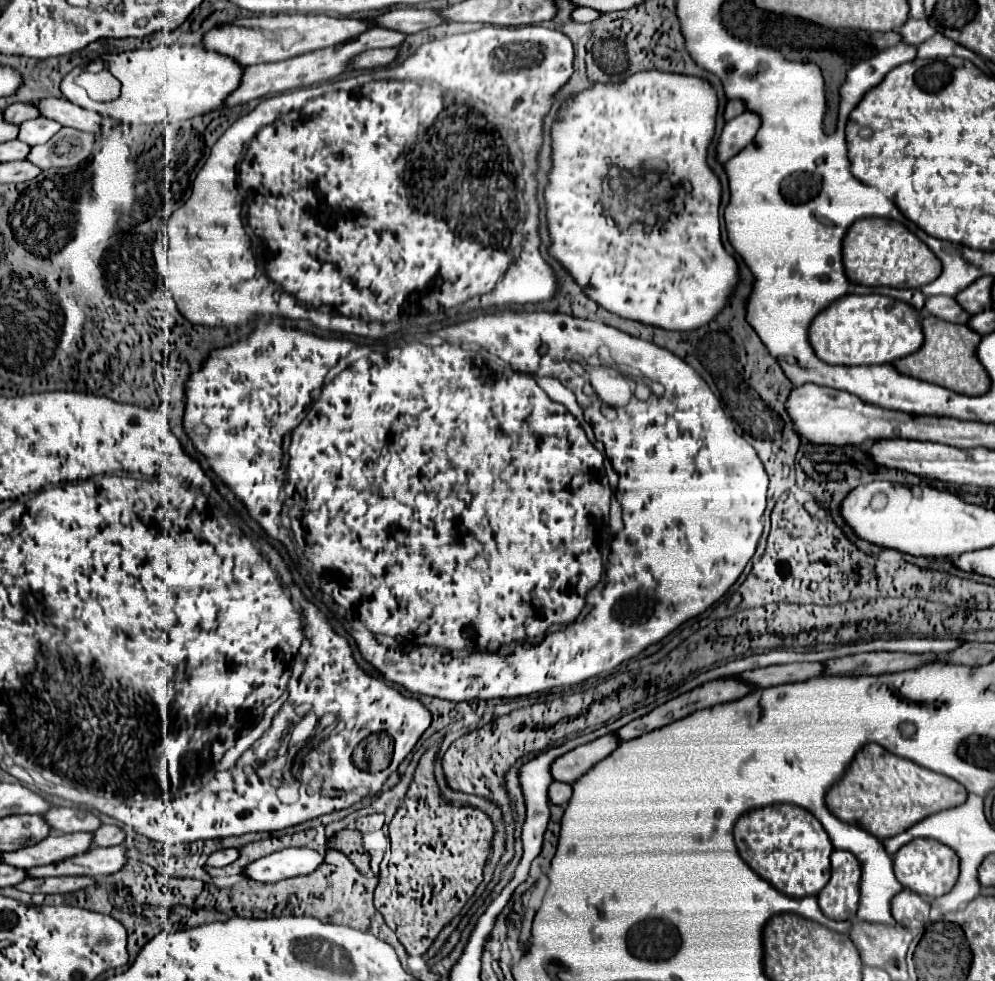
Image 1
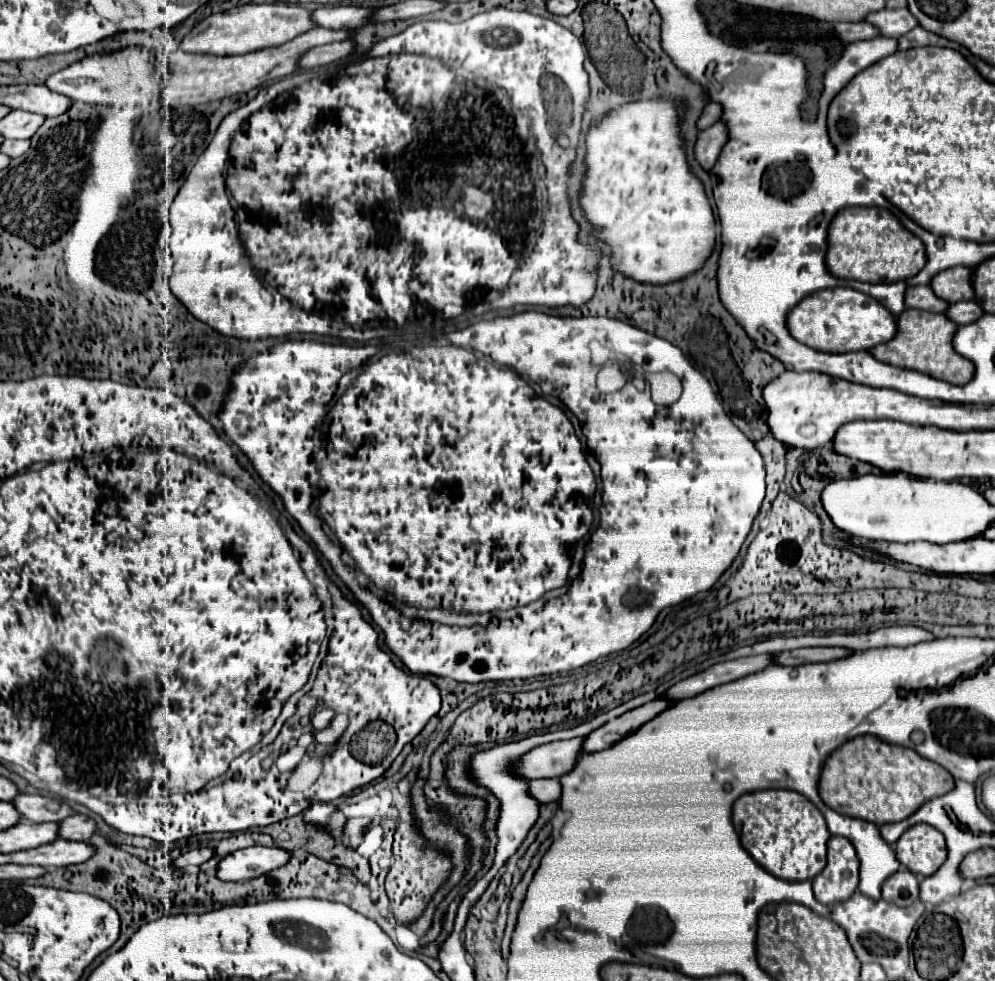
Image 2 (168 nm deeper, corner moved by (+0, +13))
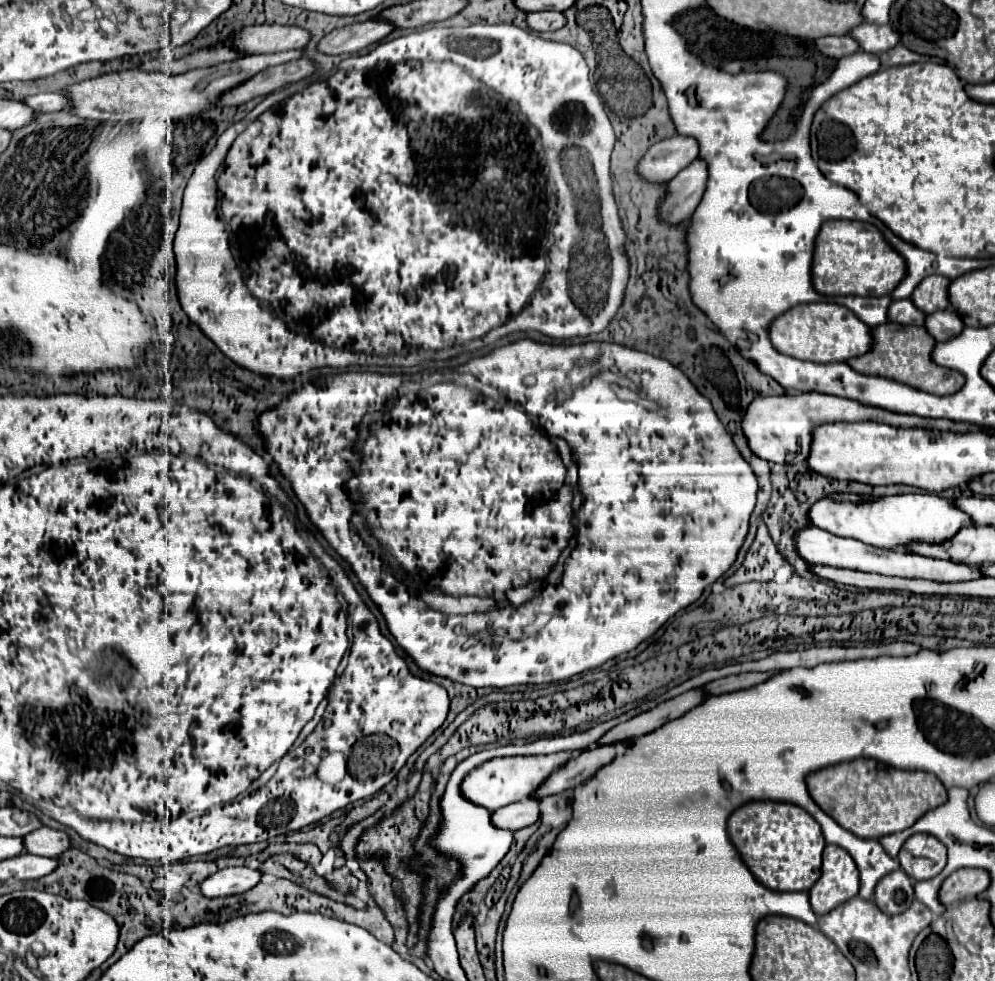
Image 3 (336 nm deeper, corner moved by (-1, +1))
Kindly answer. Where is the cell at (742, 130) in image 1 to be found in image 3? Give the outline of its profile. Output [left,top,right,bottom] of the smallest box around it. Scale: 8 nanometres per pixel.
[661,158,707,222]

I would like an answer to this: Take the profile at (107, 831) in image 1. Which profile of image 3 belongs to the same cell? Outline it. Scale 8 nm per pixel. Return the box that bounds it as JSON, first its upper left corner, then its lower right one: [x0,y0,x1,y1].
[25,826,71,858]

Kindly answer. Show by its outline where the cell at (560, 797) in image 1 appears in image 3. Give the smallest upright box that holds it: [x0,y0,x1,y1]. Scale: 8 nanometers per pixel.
[493,798,539,830]

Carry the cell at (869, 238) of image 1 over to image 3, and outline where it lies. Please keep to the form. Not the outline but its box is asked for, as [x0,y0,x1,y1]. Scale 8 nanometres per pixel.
[811,220,907,296]

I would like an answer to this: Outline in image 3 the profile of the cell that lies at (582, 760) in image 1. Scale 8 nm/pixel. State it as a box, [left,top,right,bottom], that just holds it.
[461,752,571,810]

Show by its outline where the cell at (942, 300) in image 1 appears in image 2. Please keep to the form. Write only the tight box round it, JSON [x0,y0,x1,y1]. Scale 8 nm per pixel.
[906,286,948,312]

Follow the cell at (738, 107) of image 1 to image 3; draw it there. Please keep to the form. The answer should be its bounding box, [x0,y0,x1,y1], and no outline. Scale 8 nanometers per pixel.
[639,134,699,182]

